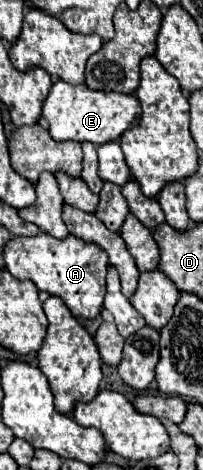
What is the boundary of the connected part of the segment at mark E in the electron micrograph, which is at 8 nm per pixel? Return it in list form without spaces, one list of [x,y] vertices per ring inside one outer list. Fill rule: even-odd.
[[[57,80],[43,104],[43,118],[49,122],[49,134],[57,142],[75,140],[91,142],[95,146],[105,142],[115,142],[121,134],[133,128],[141,118],[141,106],[135,96],[117,94],[117,92],[97,92],[85,84],[71,86],[63,80]]]

